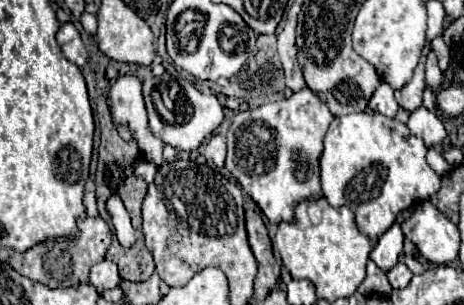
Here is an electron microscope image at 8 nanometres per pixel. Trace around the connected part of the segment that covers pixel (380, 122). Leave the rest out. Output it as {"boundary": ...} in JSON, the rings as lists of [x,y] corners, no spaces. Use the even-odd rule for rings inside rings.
{"boundary":[[[352,113],[334,117],[324,137],[320,181],[332,207],[350,207],[360,233],[380,237],[396,215],[416,203],[428,201],[440,189],[440,177],[426,163],[426,145],[408,127],[382,113]]]}

